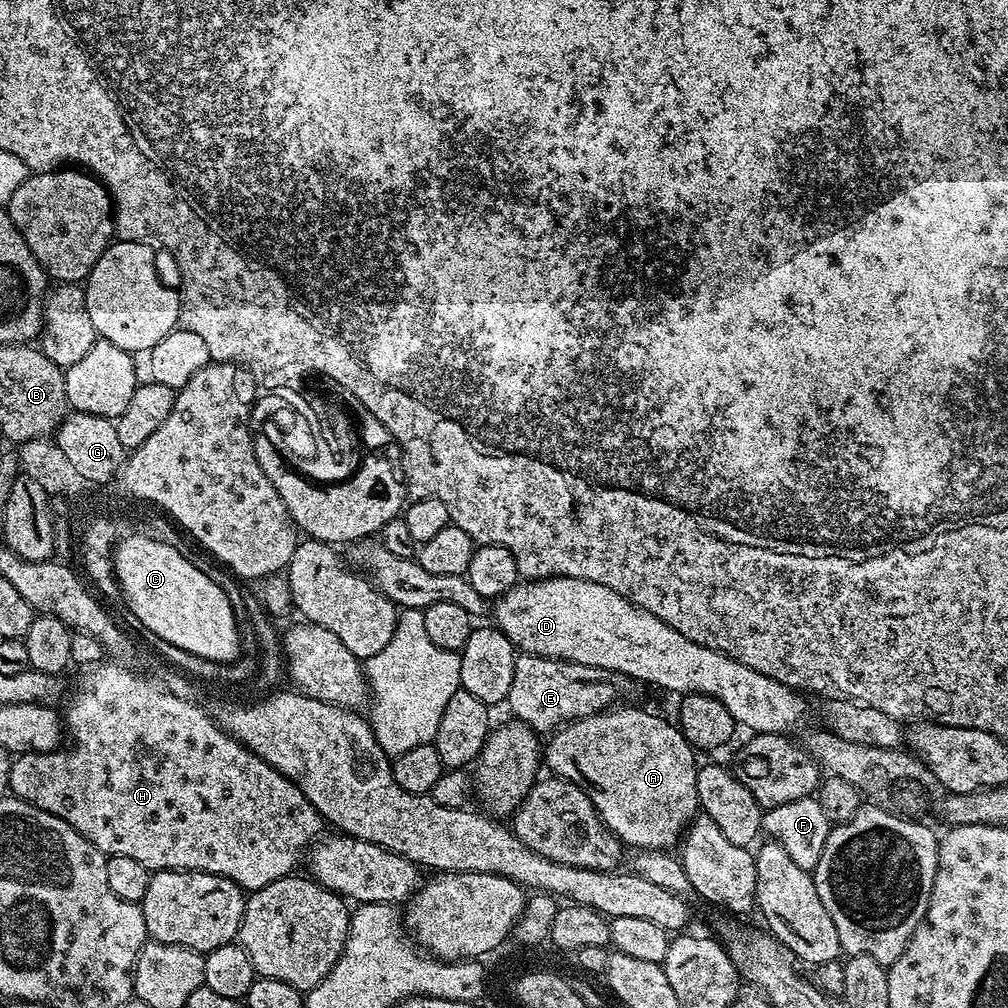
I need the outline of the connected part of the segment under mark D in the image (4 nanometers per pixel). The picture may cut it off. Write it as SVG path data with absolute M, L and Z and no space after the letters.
M550 576L546 580L518 582L506 594L495 597L494 612L495 608L495 627L504 632L506 638L510 638L512 645L521 653L569 660L572 664L600 668L605 674L621 672L624 676L657 684L668 692L676 692L675 694L697 692L713 696L718 698L718 702L722 702L722 706L726 706L726 710L730 710L730 718L734 718L736 725L744 727L745 724L749 728L747 731L752 734L792 734L808 712L808 704L800 697L803 695L797 689L766 674L758 674L758 670L742 666L742 662L718 650L710 650L698 642L690 642L686 634L678 634L678 630L662 622L662 618L630 603L622 594L610 590L610 586L602 586L598 582L569 576Z

